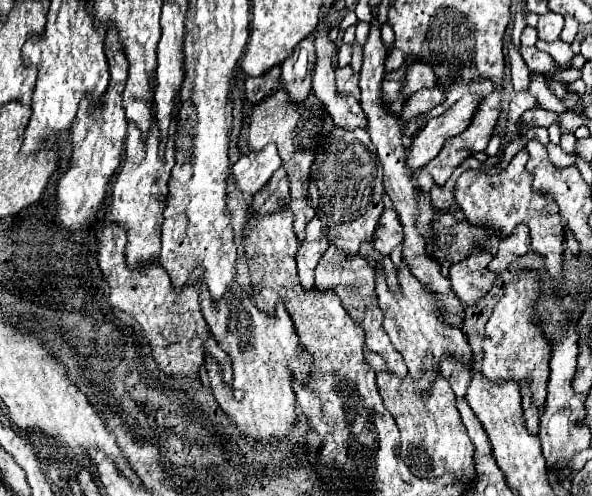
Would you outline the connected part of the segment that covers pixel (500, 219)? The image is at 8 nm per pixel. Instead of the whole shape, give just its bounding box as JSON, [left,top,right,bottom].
[455,149,565,281]

